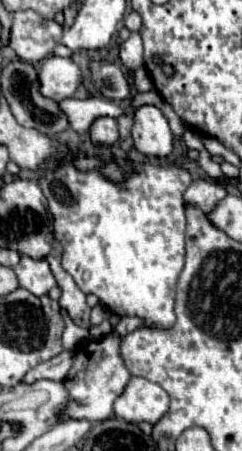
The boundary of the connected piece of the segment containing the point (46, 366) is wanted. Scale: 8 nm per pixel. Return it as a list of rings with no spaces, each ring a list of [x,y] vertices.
[[[63,350],[55,358],[49,358],[49,360],[41,362],[39,366],[31,368],[25,374],[23,380],[25,382],[35,382],[35,380],[41,380],[41,378],[47,378],[47,380],[65,380],[71,364],[73,364],[73,350]]]

